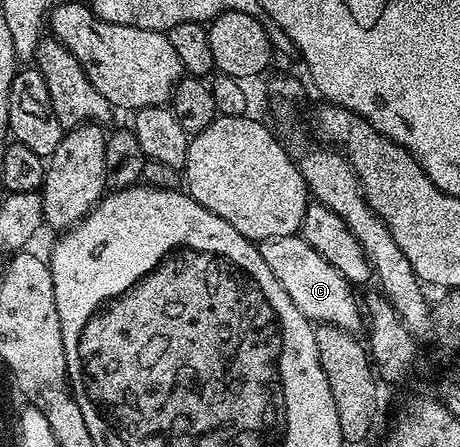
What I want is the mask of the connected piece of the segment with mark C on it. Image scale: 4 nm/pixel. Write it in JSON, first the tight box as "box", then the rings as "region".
{"box":[258,235,362,331],"region":[[[293,235],[291,237],[272,237],[268,241],[261,241],[258,245],[262,259],[266,259],[266,267],[274,271],[274,279],[282,283],[282,291],[290,295],[294,307],[302,311],[302,315],[313,323],[336,325],[339,329],[349,331],[359,330],[362,325],[362,305],[355,297],[354,287],[310,243],[306,243],[303,237]]]}

